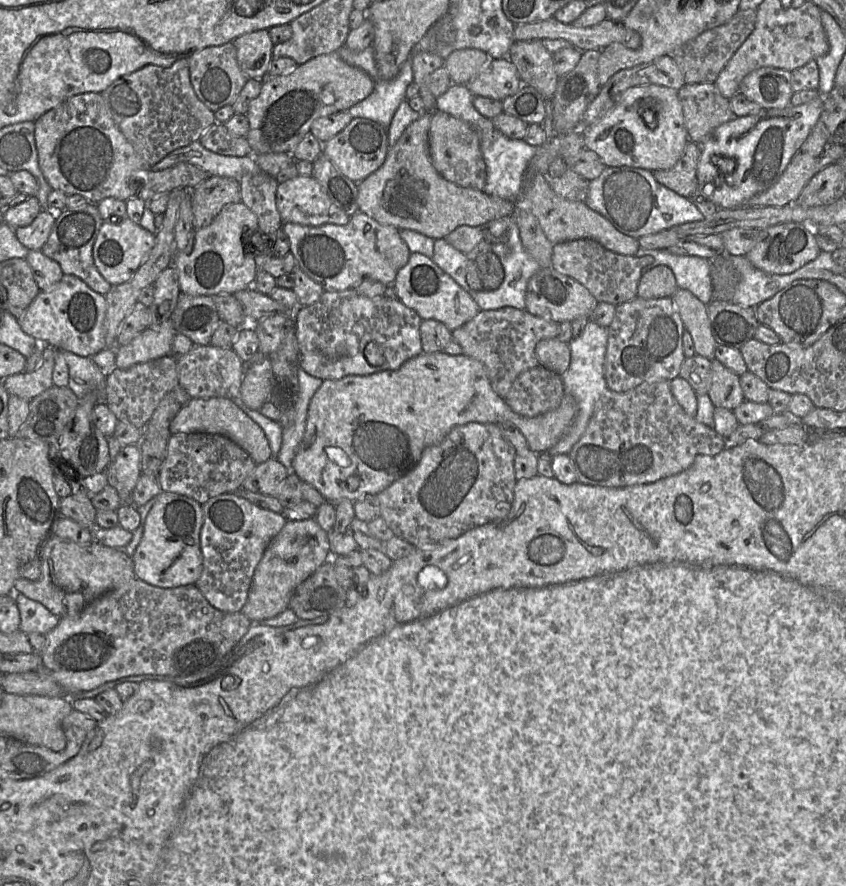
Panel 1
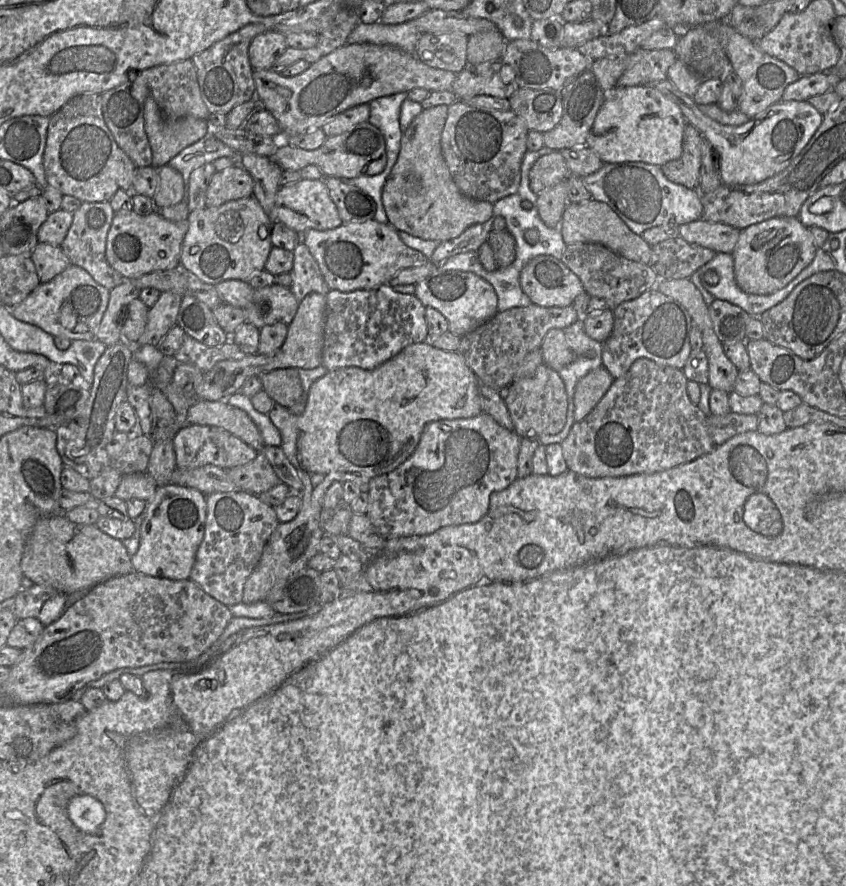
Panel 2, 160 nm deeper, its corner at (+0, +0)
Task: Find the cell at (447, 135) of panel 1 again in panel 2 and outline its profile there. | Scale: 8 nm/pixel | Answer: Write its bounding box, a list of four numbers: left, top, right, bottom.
[441,100,529,204]

